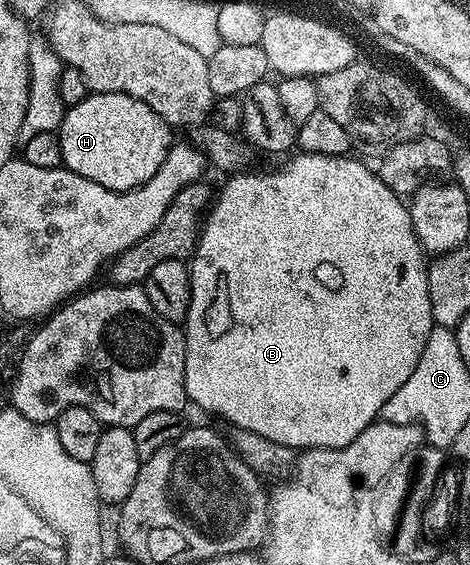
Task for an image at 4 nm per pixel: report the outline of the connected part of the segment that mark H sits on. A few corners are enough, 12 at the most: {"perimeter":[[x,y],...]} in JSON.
{"perimeter":[[88,92],[58,127],[62,168],[124,193],[173,129],[127,94]]}

